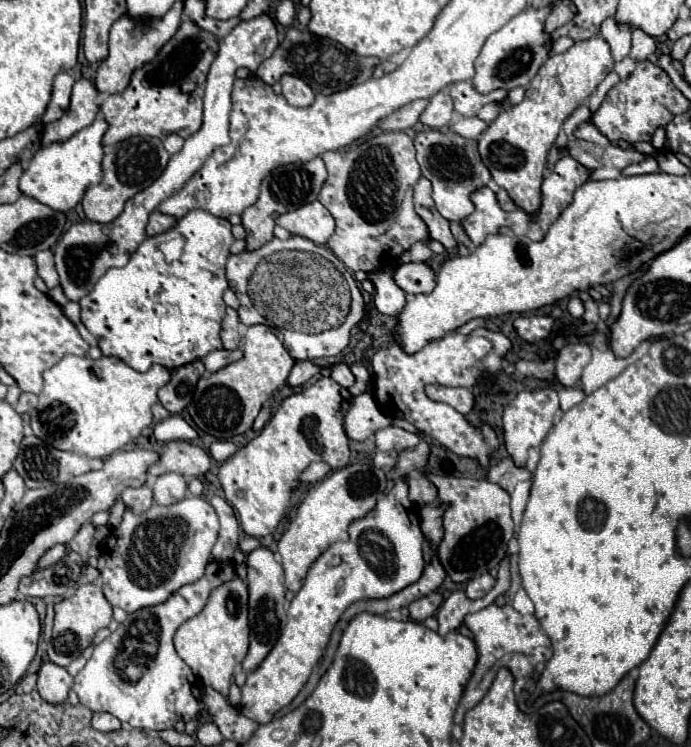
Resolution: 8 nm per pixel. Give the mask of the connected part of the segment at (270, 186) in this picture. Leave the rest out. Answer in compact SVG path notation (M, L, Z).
M315 157L315 159L301 163L301 165L283 165L275 171L271 171L261 183L261 195L259 195L257 203L247 207L241 213L247 251L257 251L259 247L263 247L265 243L269 243L273 239L275 219L281 213L287 213L295 207L303 207L307 203L313 203L317 199L317 193L321 191L321 185L325 183L325 177L327 177L327 169L325 169L321 157Z

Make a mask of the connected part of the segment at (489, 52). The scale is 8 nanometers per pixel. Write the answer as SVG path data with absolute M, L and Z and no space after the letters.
M545 5L541 9L527 7L485 41L481 55L475 61L473 77L473 85L479 93L489 93L493 89L513 89L521 85L527 87L531 83L539 67L549 57L549 35L543 33L543 21L549 15L549 9L551 5Z

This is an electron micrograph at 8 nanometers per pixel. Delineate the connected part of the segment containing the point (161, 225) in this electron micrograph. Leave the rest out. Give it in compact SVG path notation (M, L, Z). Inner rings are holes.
M153 211L151 215L149 215L149 223L147 223L147 235L151 237L151 235L157 235L157 233L163 233L163 231L167 231L171 225L173 225L173 217L169 217L169 215L163 215L163 213L159 213L159 211Z

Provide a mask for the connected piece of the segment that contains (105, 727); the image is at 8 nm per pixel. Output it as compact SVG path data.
M93 713L93 727L97 731L117 731L121 729L121 721L111 713Z

